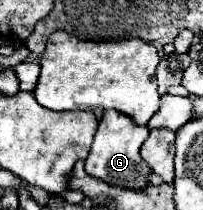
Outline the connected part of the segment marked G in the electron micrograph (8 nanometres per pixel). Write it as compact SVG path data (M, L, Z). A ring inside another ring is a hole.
M114 109L104 111L104 117L102 117L102 121L98 125L96 135L94 135L90 155L84 161L86 173L90 177L102 179L108 185L116 185L116 187L126 187L126 189L142 189L142 187L146 187L150 167L144 165L142 159L140 159L140 145L148 139L148 133L150 133L148 127L136 125L124 113L118 113Z

